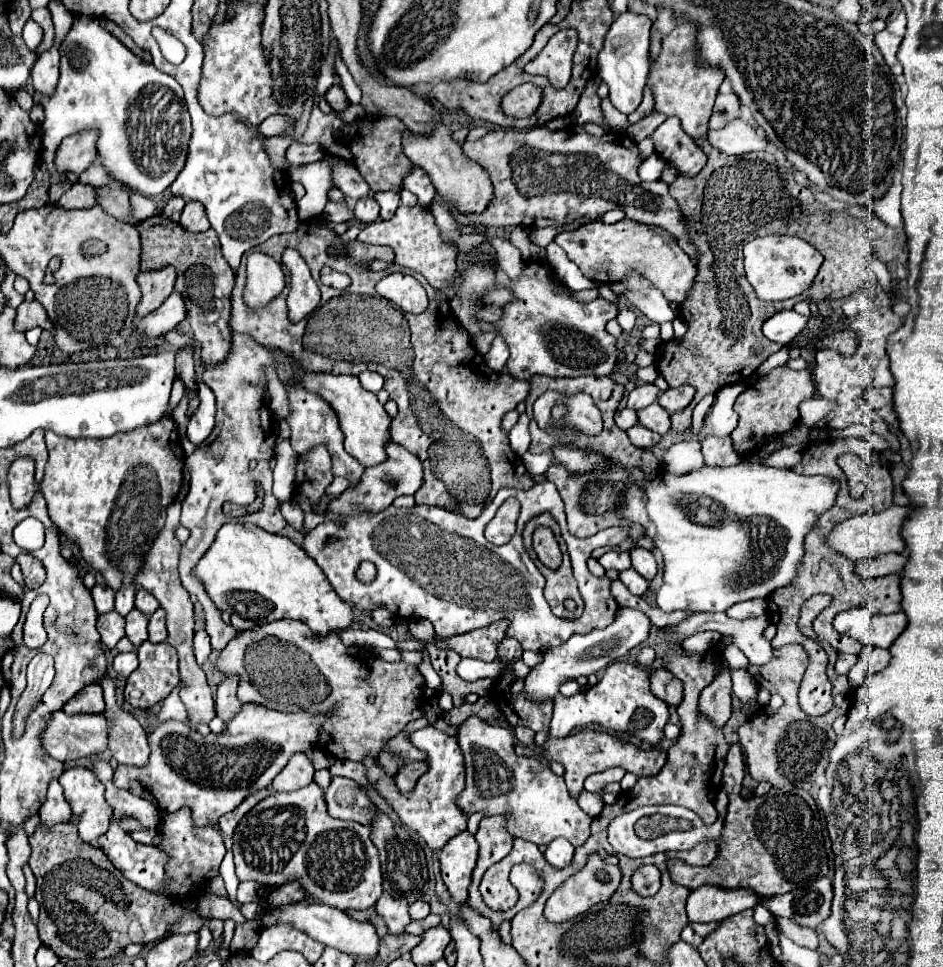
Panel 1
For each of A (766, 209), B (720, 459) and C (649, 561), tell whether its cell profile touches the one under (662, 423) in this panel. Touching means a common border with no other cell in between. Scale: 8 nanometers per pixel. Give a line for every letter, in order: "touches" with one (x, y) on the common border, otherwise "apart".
A: touches (669, 422)
B: apart
C: apart

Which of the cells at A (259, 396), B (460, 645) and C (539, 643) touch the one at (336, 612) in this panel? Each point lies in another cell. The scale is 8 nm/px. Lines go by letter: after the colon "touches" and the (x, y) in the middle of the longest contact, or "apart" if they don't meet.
A: touches (210, 546)
B: apart
C: touches (327, 578)

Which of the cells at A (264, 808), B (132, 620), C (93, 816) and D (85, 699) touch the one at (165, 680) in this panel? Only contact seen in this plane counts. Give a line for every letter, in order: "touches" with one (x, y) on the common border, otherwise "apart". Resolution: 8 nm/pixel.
A: apart
B: touches (141, 643)
C: apart
D: apart

